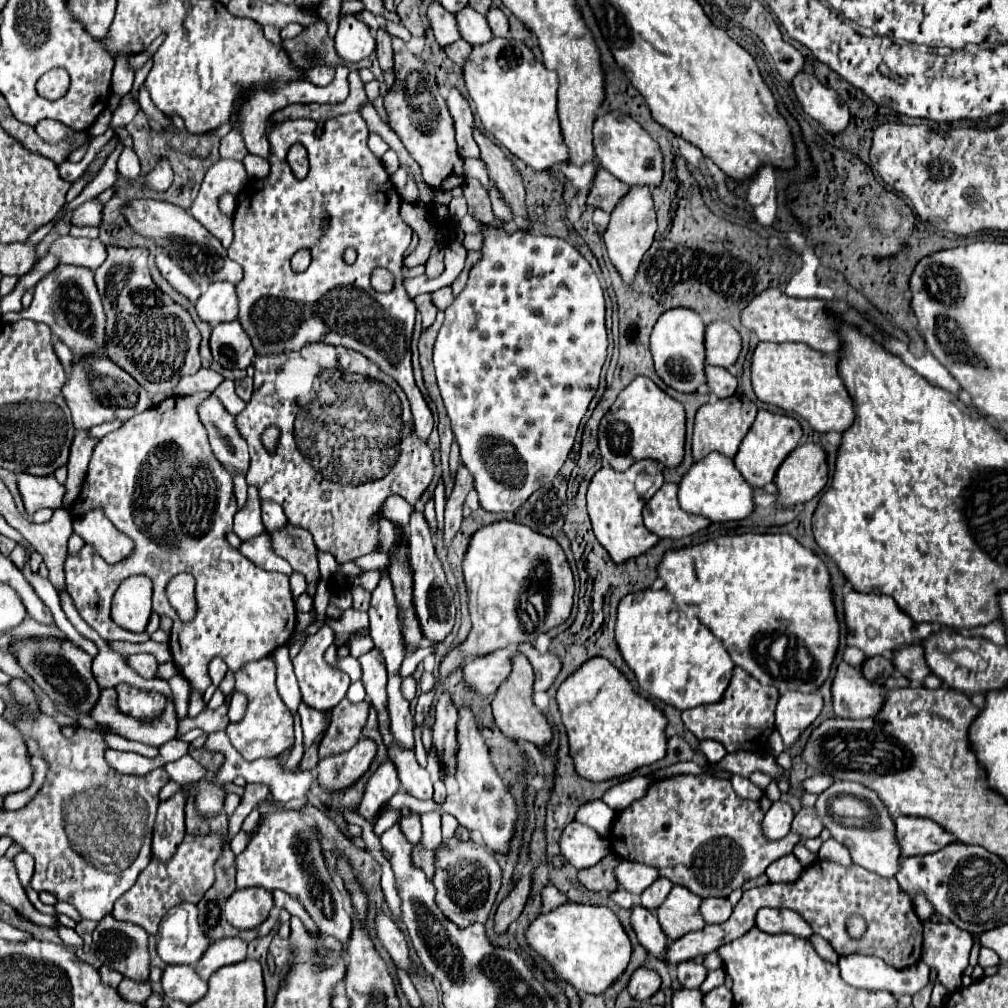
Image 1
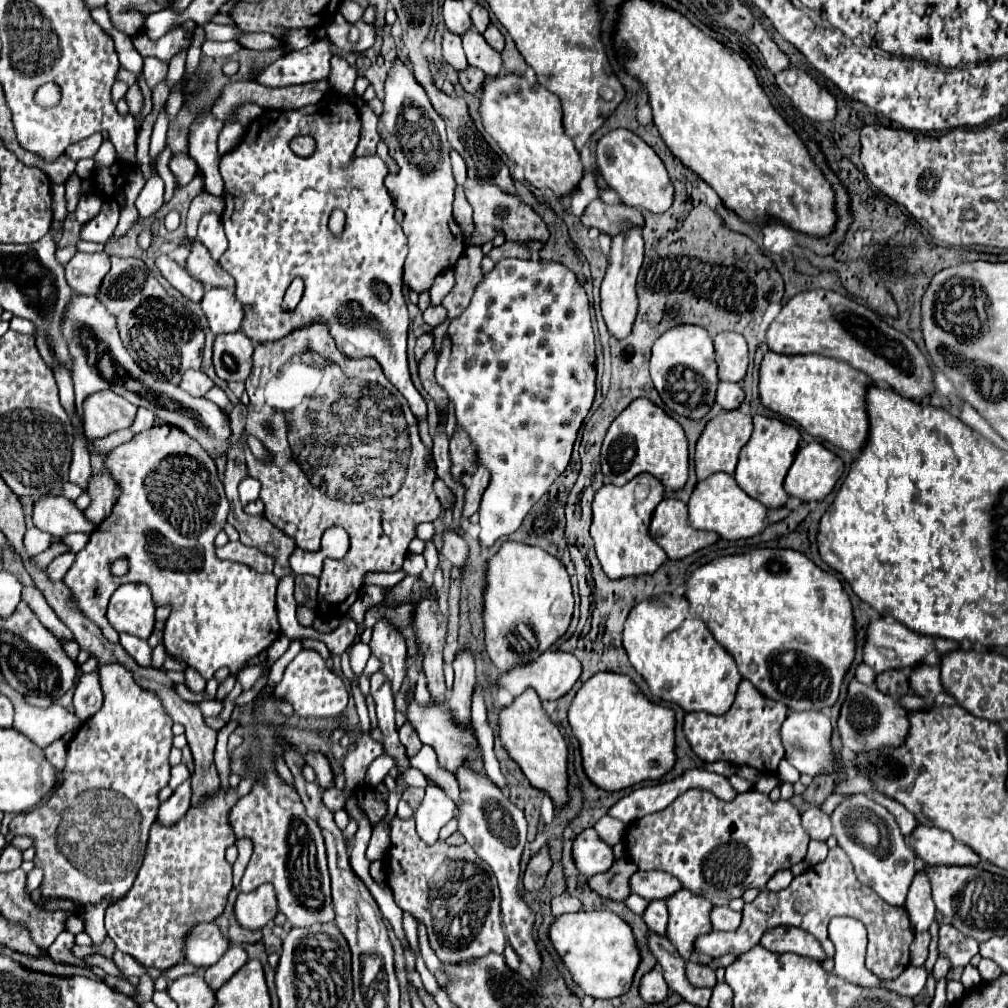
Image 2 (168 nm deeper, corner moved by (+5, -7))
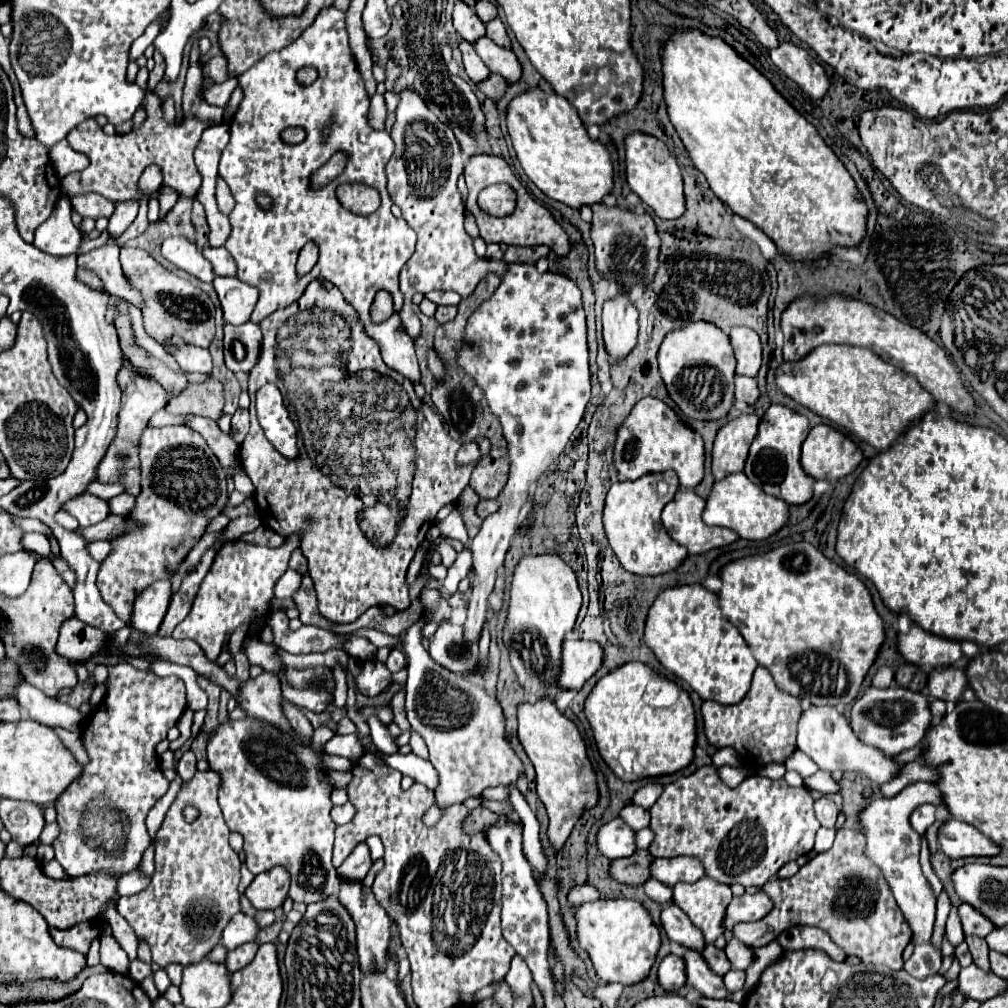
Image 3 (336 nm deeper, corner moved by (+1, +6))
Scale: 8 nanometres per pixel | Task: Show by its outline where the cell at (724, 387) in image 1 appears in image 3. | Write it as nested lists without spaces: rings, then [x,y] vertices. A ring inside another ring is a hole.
[[[735,375],[735,399],[745,401],[749,405],[753,405],[759,397],[759,389],[757,389],[757,381],[753,377],[745,377],[745,375]]]

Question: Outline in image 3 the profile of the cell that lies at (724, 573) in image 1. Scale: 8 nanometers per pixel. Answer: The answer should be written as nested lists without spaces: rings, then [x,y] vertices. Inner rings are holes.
[[[807,541],[731,561],[717,575],[723,581],[717,597],[725,619],[739,629],[747,645],[755,651],[757,663],[769,669],[781,691],[793,693],[809,705],[833,705],[837,709],[859,697],[861,681],[883,643],[883,621],[863,581],[829,561]]]

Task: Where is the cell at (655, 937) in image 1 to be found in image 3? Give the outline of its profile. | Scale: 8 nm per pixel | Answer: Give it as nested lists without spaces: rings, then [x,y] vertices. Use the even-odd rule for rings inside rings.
[[[685,949],[683,961],[685,961],[687,983],[693,985],[699,993],[703,993],[705,997],[711,997],[711,999],[733,999],[737,1003],[743,1003],[745,991],[727,993],[723,979],[719,975],[715,975],[711,969],[707,969],[705,959],[695,949]]]

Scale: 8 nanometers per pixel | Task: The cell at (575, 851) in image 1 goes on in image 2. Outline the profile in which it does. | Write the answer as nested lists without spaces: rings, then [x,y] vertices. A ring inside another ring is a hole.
[[[587,828],[573,842],[573,860],[577,864],[577,870],[591,878],[599,872],[609,870],[615,862],[615,856],[613,848],[603,842],[593,828]]]

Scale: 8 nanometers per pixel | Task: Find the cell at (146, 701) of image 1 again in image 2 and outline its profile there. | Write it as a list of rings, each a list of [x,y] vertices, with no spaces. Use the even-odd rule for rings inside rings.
[[[111,662],[111,664],[103,664],[99,666],[99,684],[101,684],[101,690],[103,690],[103,696],[105,696],[105,702],[101,706],[101,710],[85,720],[77,734],[73,736],[73,740],[69,742],[67,746],[67,766],[63,770],[63,784],[57,786],[51,794],[51,798],[47,800],[47,804],[41,804],[37,806],[35,810],[29,810],[25,814],[19,814],[13,818],[11,822],[11,832],[15,836],[21,836],[21,834],[29,834],[35,838],[35,850],[37,850],[37,856],[35,856],[35,866],[39,866],[43,872],[45,872],[45,878],[43,878],[43,884],[41,884],[41,890],[45,896],[57,896],[57,898],[67,898],[67,900],[75,900],[77,904],[85,906],[85,904],[95,904],[95,902],[101,902],[105,898],[119,898],[123,894],[129,892],[129,888],[133,886],[133,880],[137,876],[137,870],[141,868],[141,862],[143,862],[143,856],[145,856],[145,846],[147,846],[147,838],[149,838],[149,828],[151,824],[157,820],[157,810],[159,810],[159,792],[161,788],[167,786],[169,782],[169,752],[171,752],[171,726],[173,726],[173,720],[169,718],[167,710],[163,708],[161,704],[161,698],[157,698],[157,694],[149,692],[149,690],[143,690],[135,680],[133,680],[133,674],[131,670],[127,670],[125,666],[117,664],[117,662]]]

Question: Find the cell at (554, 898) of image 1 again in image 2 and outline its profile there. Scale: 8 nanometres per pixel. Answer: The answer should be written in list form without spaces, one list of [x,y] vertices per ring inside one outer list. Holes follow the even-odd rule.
[[[561,894],[561,896],[553,898],[551,908],[553,908],[553,916],[561,916],[565,912],[579,912],[579,910],[583,910],[581,902],[577,898],[569,896],[569,894]]]

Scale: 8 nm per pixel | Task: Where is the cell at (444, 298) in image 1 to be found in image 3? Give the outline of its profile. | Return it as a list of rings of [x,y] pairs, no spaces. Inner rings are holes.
[[[439,305],[437,311],[435,311],[435,319],[439,323],[447,323],[447,321],[451,321],[455,317],[455,313],[457,313],[455,305]]]

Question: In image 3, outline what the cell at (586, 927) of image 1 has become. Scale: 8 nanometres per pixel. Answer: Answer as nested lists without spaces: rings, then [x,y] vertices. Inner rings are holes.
[[[597,899],[577,907],[577,939],[587,951],[595,973],[605,983],[633,985],[649,975],[655,955],[661,945],[659,929],[653,925],[639,901],[629,899]]]

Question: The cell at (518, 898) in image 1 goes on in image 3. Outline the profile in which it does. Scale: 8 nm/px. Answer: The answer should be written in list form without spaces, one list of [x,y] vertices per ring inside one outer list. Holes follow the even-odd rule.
[[[541,697],[535,703],[517,705],[519,729],[517,737],[537,771],[537,795],[547,807],[549,827],[547,837],[553,849],[561,849],[567,841],[573,825],[581,813],[597,803],[595,771],[585,755],[585,741],[579,735],[575,723],[557,711],[549,697]]]

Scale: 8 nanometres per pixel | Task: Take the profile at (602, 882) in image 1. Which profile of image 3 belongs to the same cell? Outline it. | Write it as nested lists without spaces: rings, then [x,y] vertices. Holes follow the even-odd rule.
[[[637,849],[631,857],[625,859],[615,859],[609,865],[609,873],[625,885],[643,885],[649,879],[649,861],[653,861],[653,857],[649,857],[647,849]]]

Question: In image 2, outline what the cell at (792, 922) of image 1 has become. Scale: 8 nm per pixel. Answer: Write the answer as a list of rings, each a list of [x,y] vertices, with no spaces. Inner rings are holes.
[[[773,928],[761,938],[761,946],[765,946],[769,952],[775,954],[799,954],[813,958],[817,962],[827,960],[825,952],[821,950],[821,944],[805,930],[799,928]]]

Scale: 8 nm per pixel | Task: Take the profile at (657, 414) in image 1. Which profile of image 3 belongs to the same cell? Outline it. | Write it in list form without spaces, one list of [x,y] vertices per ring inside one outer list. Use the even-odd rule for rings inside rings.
[[[645,397],[617,427],[613,463],[621,481],[633,481],[645,473],[673,469],[679,477],[679,483],[691,489],[703,479],[703,439],[701,435],[697,437],[693,429],[681,425],[677,413],[661,399]]]

